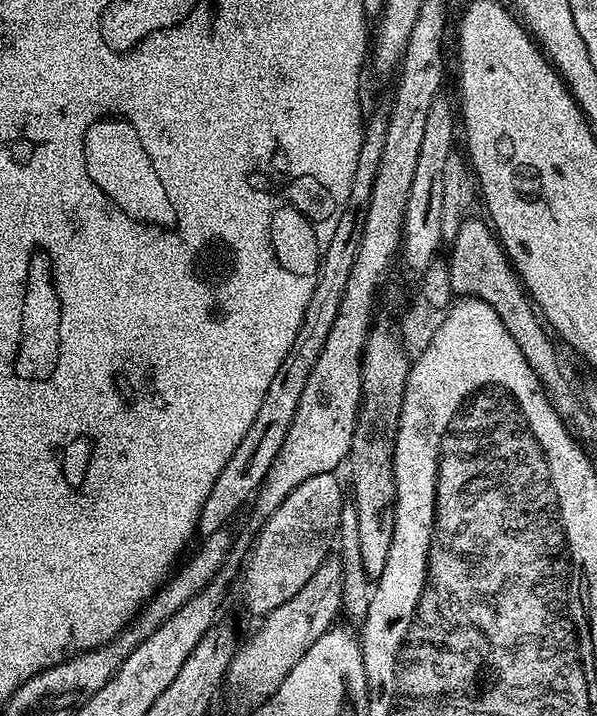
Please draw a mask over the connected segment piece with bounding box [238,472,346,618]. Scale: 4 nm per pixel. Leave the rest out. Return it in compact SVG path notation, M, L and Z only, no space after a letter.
M327 472L306 478L306 482L292 491L286 502L282 502L282 506L278 506L278 510L274 510L274 514L259 525L238 576L240 596L256 618L290 602L330 555L337 539L342 504L346 499L345 489L344 492L340 489L338 477L336 472Z

